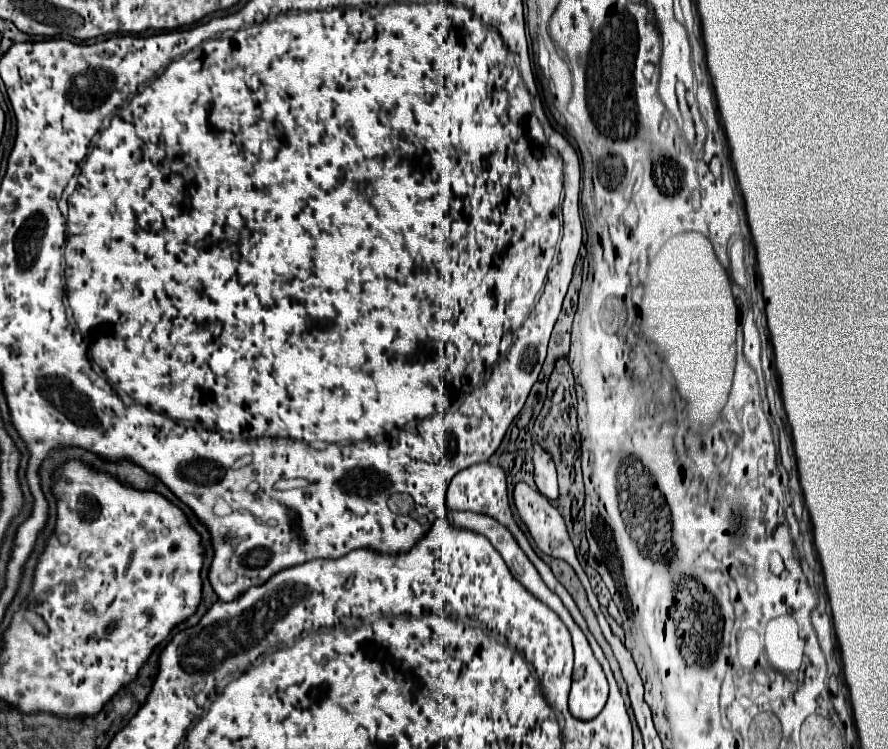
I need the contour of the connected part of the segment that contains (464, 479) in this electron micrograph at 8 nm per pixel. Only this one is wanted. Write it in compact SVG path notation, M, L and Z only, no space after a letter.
M482 461L482 463L476 463L476 465L472 465L472 467L460 471L460 473L452 479L450 489L448 489L448 509L450 509L450 511L468 511L468 509L470 509L470 511L474 511L474 513L486 513L486 515L494 517L496 521L502 521L502 523L514 533L518 545L520 545L522 551L530 557L530 561L536 565L536 569L538 569L538 573L542 575L542 579L546 581L546 585L548 585L554 593L558 593L562 599L566 599L566 607L568 607L568 609L578 609L576 603L574 603L574 599L570 597L570 593L564 589L564 585L554 577L552 569L534 553L534 549L532 549L528 537L524 535L524 531L522 531L520 525L516 523L516 519L514 519L514 515L512 515L512 509L510 509L506 473L504 473L504 469L502 469L498 463Z

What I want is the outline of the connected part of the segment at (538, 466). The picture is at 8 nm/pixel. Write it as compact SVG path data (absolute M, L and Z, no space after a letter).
M534 441L534 453L532 453L532 463L534 463L534 483L538 491L548 497L548 499L558 499L558 481L556 481L556 465L552 455L540 447L538 441Z

